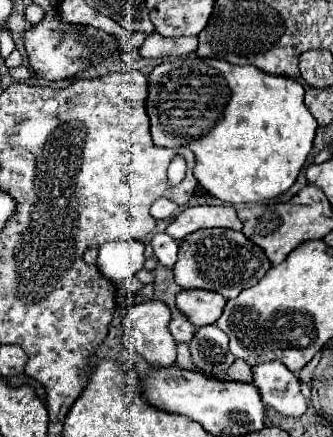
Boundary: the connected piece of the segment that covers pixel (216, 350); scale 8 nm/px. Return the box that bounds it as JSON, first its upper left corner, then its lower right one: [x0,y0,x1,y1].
[189,325,235,377]

